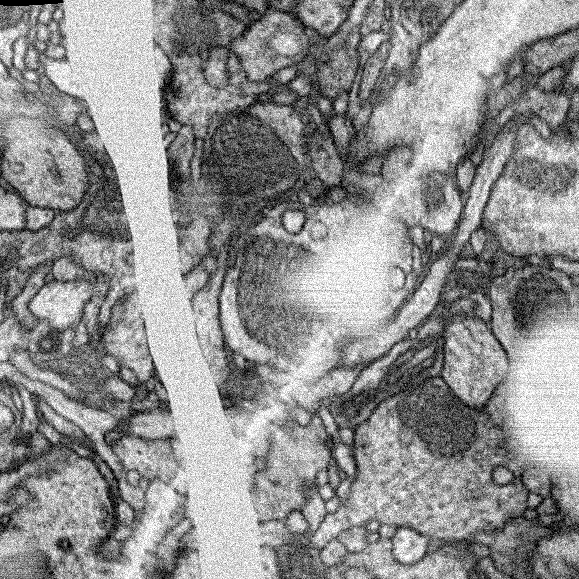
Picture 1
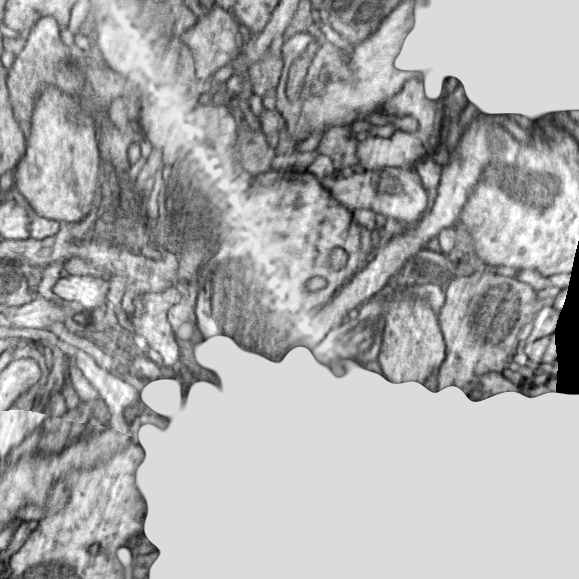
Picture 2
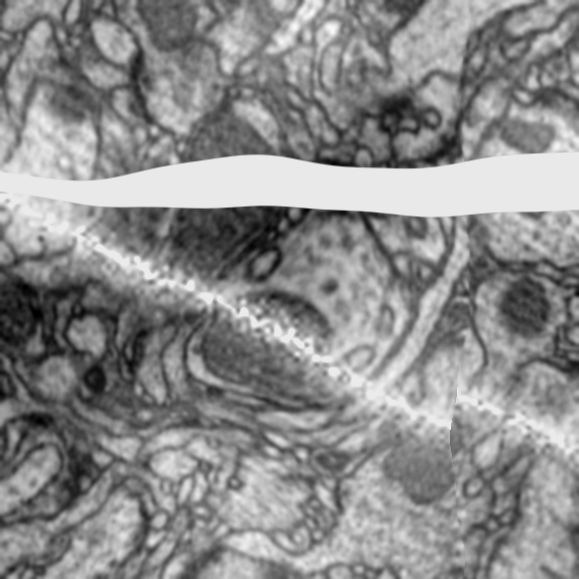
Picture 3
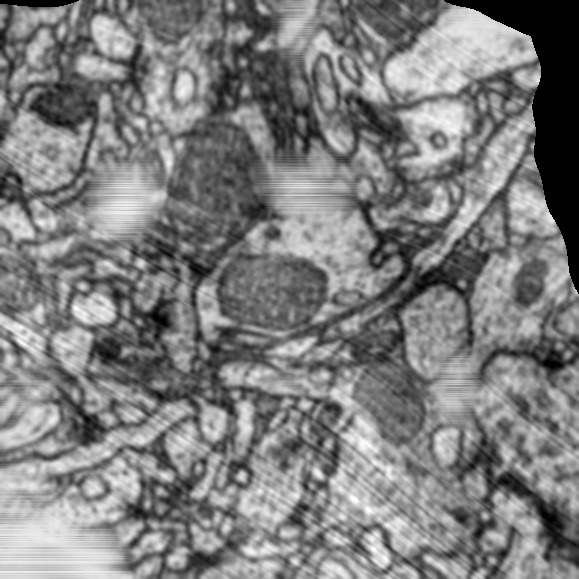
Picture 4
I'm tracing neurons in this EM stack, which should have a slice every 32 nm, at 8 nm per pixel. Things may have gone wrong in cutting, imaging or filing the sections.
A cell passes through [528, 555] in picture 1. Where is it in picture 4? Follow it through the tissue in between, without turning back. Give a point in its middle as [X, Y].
[454, 571]

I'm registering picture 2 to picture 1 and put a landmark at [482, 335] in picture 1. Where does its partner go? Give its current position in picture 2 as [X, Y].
[427, 324]

